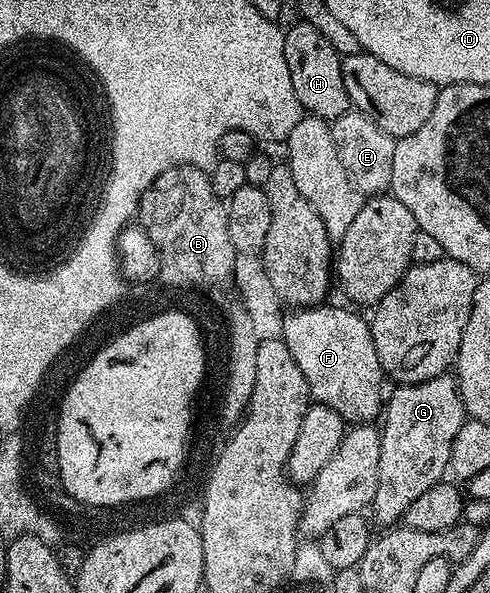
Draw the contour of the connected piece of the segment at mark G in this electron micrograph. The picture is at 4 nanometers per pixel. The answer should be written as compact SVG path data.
M453 377L433 378L411 386L399 385L395 390L398 391L384 402L386 423L380 426L378 487L372 503L373 521L378 521L382 528L393 527L405 515L412 500L428 492L432 484L443 481L450 464L452 440L456 440L456 432L460 432L467 417Z

